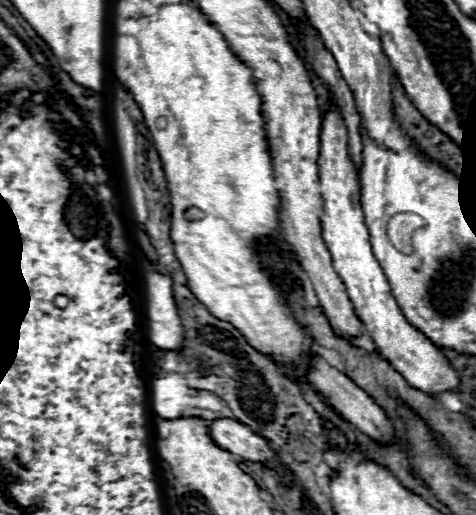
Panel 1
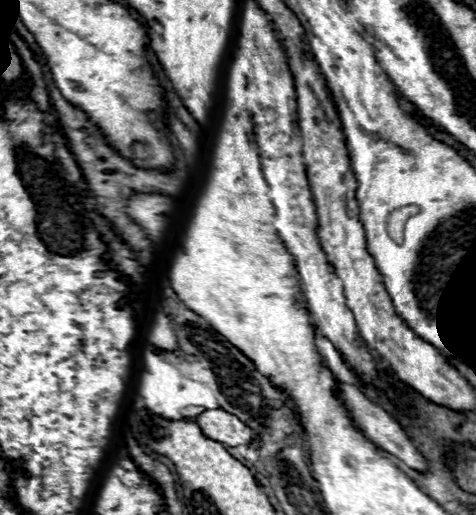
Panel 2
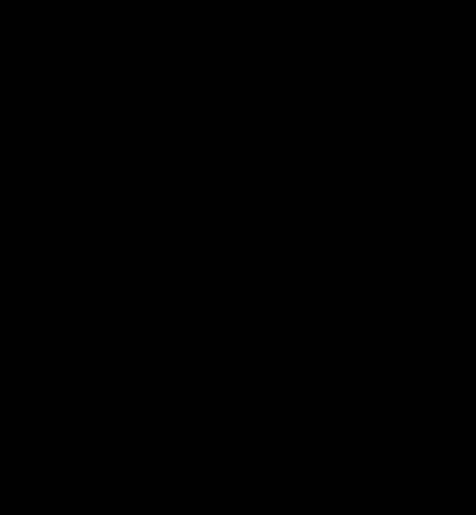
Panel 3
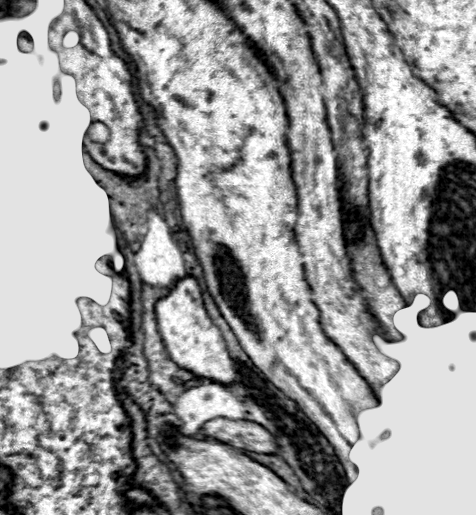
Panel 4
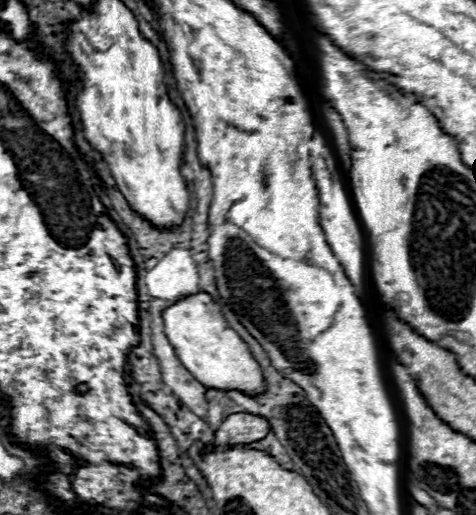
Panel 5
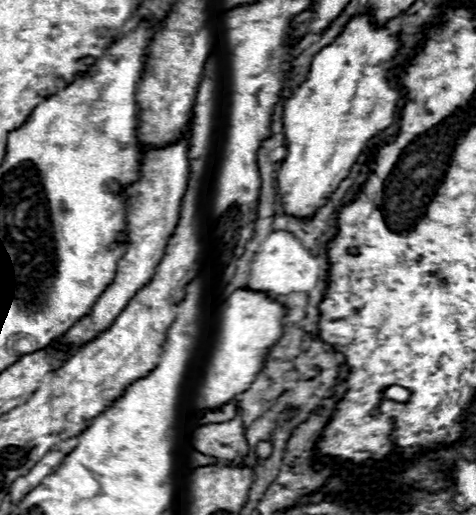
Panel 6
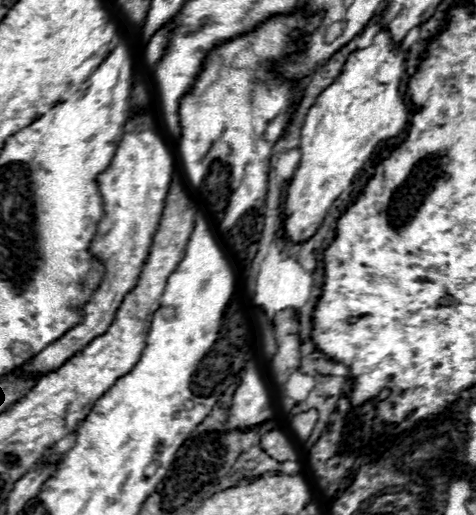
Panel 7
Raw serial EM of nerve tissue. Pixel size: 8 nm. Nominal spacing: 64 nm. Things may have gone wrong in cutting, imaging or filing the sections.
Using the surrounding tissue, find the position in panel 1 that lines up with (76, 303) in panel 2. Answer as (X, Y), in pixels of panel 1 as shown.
(92, 293)

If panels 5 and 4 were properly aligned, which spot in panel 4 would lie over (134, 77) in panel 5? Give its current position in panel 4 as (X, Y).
(105, 82)

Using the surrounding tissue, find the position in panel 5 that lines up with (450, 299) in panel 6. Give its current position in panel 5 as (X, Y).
(30, 298)

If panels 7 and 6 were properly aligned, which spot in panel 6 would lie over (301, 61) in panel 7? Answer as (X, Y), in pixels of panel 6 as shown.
(265, 57)

